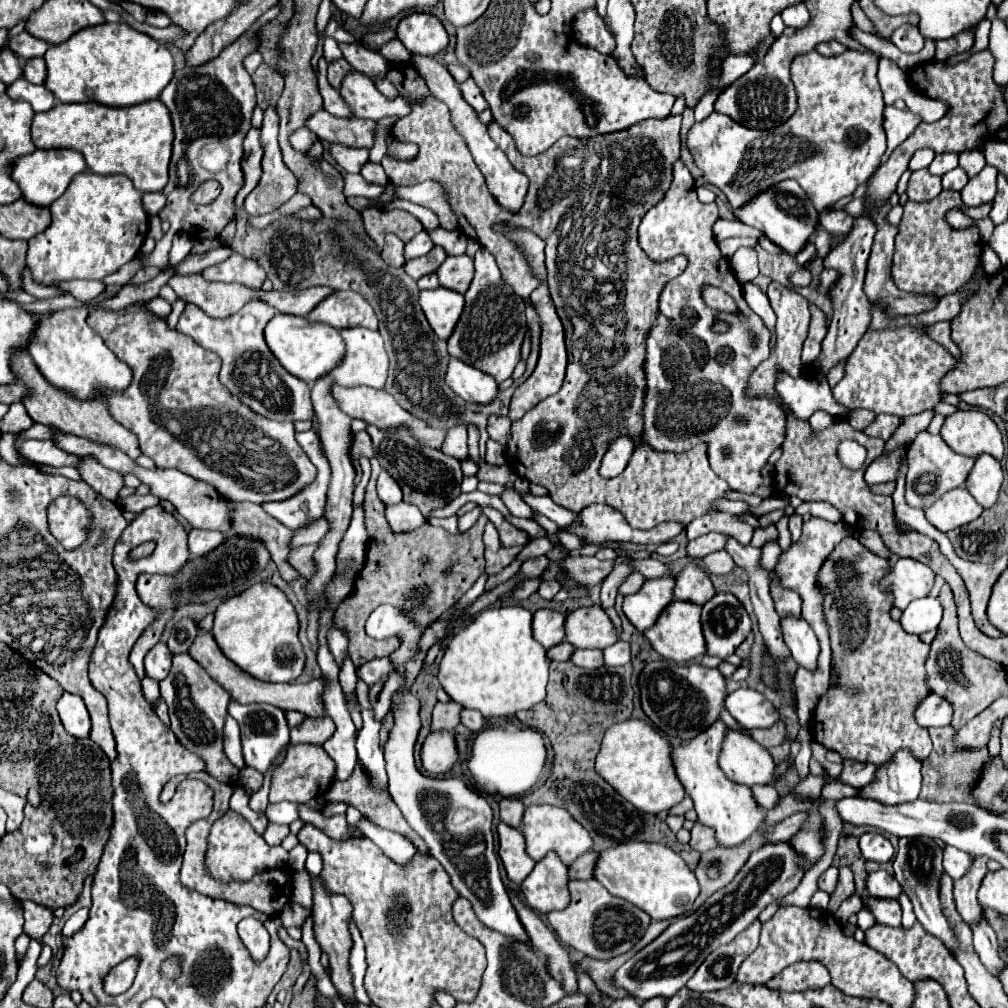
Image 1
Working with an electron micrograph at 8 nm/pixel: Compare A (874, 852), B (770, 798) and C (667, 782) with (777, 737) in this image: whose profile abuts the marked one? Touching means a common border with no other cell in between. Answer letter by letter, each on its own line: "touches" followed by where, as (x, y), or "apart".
A: apart
B: apart
C: apart

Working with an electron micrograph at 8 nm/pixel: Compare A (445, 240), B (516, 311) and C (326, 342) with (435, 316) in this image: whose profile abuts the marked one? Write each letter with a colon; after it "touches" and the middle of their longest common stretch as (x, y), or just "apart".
A: apart
B: touches (459, 316)
C: apart

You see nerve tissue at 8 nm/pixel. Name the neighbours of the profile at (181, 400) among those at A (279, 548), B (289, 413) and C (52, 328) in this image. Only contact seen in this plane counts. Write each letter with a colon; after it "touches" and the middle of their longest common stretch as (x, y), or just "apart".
A: touches (245, 501)
B: touches (225, 386)
C: touches (115, 356)

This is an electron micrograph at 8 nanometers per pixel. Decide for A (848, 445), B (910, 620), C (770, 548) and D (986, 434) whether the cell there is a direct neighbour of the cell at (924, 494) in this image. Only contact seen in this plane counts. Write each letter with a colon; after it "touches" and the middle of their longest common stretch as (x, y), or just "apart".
A: apart
B: apart
C: apart
D: touches (955, 450)

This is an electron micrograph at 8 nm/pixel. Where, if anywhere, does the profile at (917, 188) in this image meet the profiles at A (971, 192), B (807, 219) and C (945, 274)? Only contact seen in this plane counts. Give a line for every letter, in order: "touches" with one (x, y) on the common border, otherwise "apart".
A: apart
B: apart
C: touches (925, 201)

